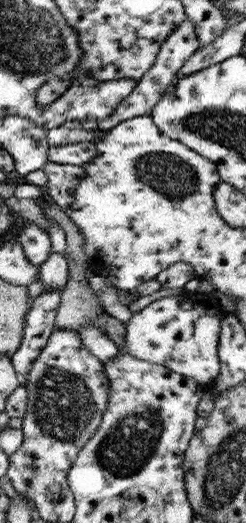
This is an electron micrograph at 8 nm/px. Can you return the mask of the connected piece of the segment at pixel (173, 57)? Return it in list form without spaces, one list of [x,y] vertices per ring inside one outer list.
[[[185,17],[185,22],[180,23],[180,25],[173,30],[173,34],[169,35],[169,38],[165,40],[165,44],[161,46],[160,54],[156,59],[156,65],[138,81],[136,89],[133,89],[132,94],[126,97],[126,101],[122,101],[121,104],[111,112],[109,118],[98,122],[99,129],[106,133],[119,123],[150,113],[153,107],[155,107],[163,97],[169,84],[174,82],[175,74],[179,73],[179,70],[185,65],[185,62],[197,52],[197,49],[199,49],[199,38],[197,38],[197,34],[195,34],[193,22],[189,20],[189,17]]]

